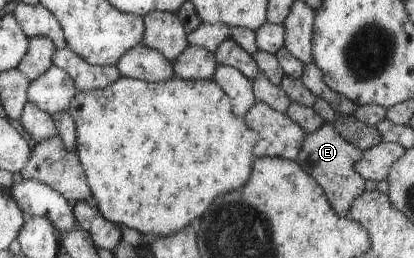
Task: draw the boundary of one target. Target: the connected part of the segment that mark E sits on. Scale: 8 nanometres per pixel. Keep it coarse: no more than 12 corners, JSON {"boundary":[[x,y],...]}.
{"boundary":[[331,123],[306,134],[297,161],[338,217],[365,191],[364,151]]}

